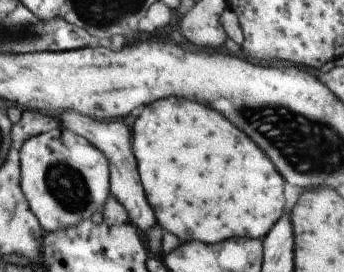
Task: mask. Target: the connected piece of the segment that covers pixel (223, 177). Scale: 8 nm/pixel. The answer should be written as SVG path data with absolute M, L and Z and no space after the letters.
M172 96L144 106L144 110L132 122L131 149L144 196L157 224L165 232L174 234L180 243L190 240L190 232L192 240L208 244L230 236L261 239L260 236L264 237L282 216L284 182L280 174L256 144L252 144L238 128L208 106Z

